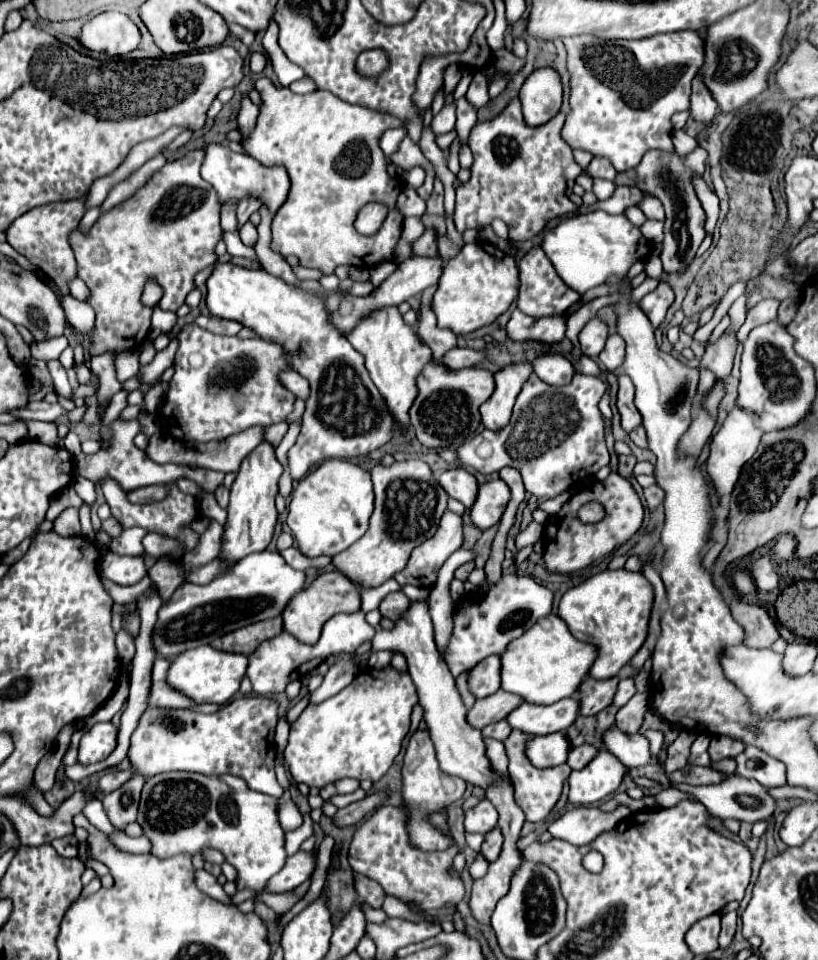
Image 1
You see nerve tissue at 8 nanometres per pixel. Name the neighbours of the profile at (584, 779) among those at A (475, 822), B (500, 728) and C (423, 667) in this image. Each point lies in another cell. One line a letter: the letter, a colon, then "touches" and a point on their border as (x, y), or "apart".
A: apart
B: apart
C: apart

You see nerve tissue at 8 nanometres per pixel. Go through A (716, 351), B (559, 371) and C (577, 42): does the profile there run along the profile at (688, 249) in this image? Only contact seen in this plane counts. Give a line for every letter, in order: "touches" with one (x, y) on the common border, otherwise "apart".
A: apart
B: apart
C: touches (642, 158)

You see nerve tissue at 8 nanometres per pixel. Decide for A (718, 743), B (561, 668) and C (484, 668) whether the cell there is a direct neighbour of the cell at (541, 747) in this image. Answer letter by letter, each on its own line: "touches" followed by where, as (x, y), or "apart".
A: apart
B: apart
C: apart

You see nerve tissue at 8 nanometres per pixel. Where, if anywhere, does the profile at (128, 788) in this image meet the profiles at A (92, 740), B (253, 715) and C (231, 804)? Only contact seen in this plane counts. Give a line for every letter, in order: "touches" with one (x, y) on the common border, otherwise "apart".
A: apart
B: touches (141, 774)
C: touches (139, 799)

